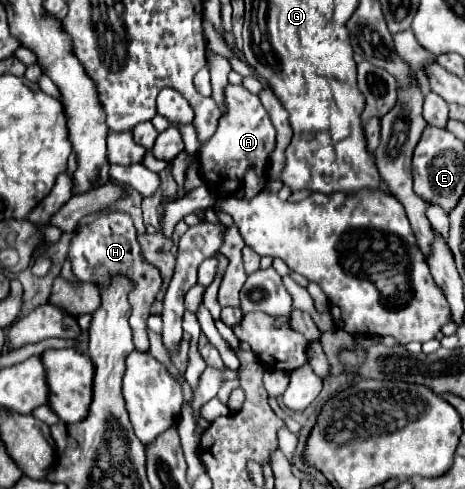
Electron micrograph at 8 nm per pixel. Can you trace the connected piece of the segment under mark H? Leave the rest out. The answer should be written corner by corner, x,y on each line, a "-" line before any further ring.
112,209
102,211
92,223
80,225
80,229
74,233
70,241
68,257
72,261
72,271
80,281
90,281
98,287
104,287
110,283
110,277
114,273
124,273
134,281
134,289
130,295
130,303
132,303
130,327
134,331
136,349
142,353
148,353
146,319
150,315
152,301
158,297
158,291
162,289
162,279
156,267
140,259
140,245
136,239
136,227
132,223
132,217
122,211
112,211

